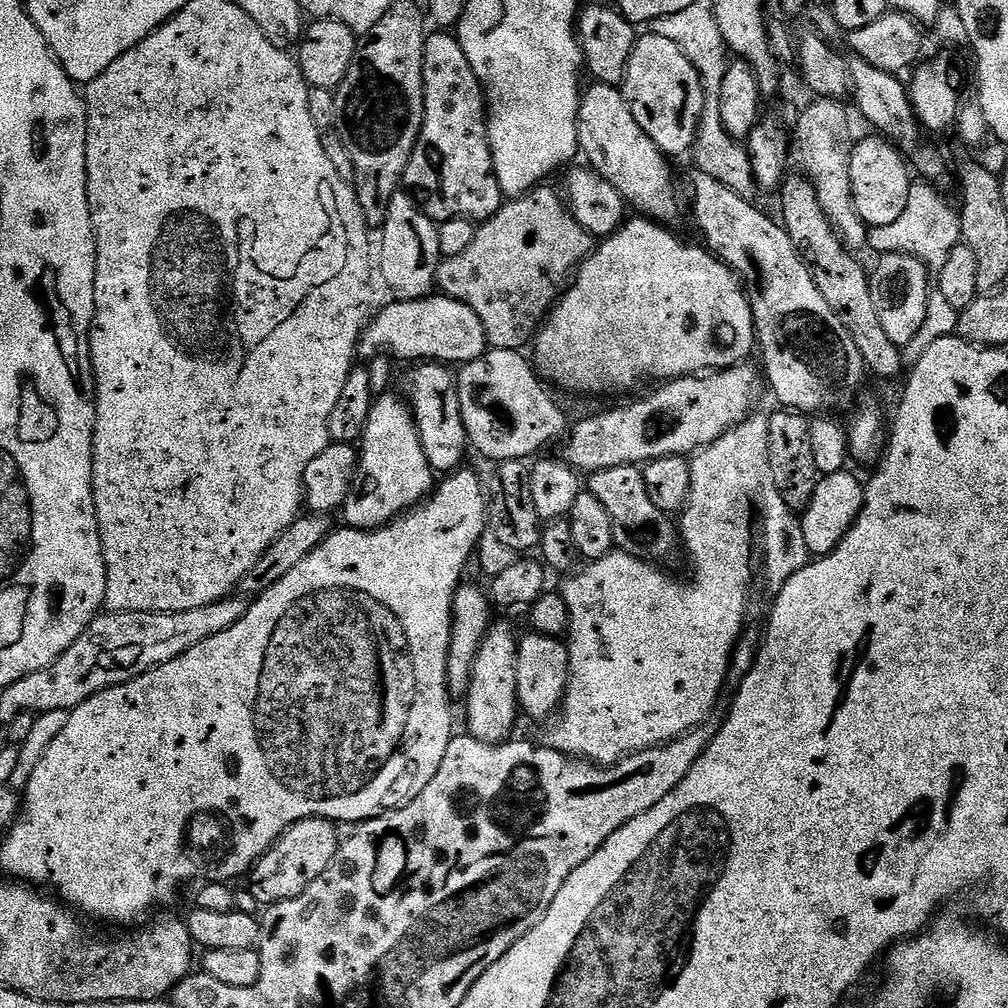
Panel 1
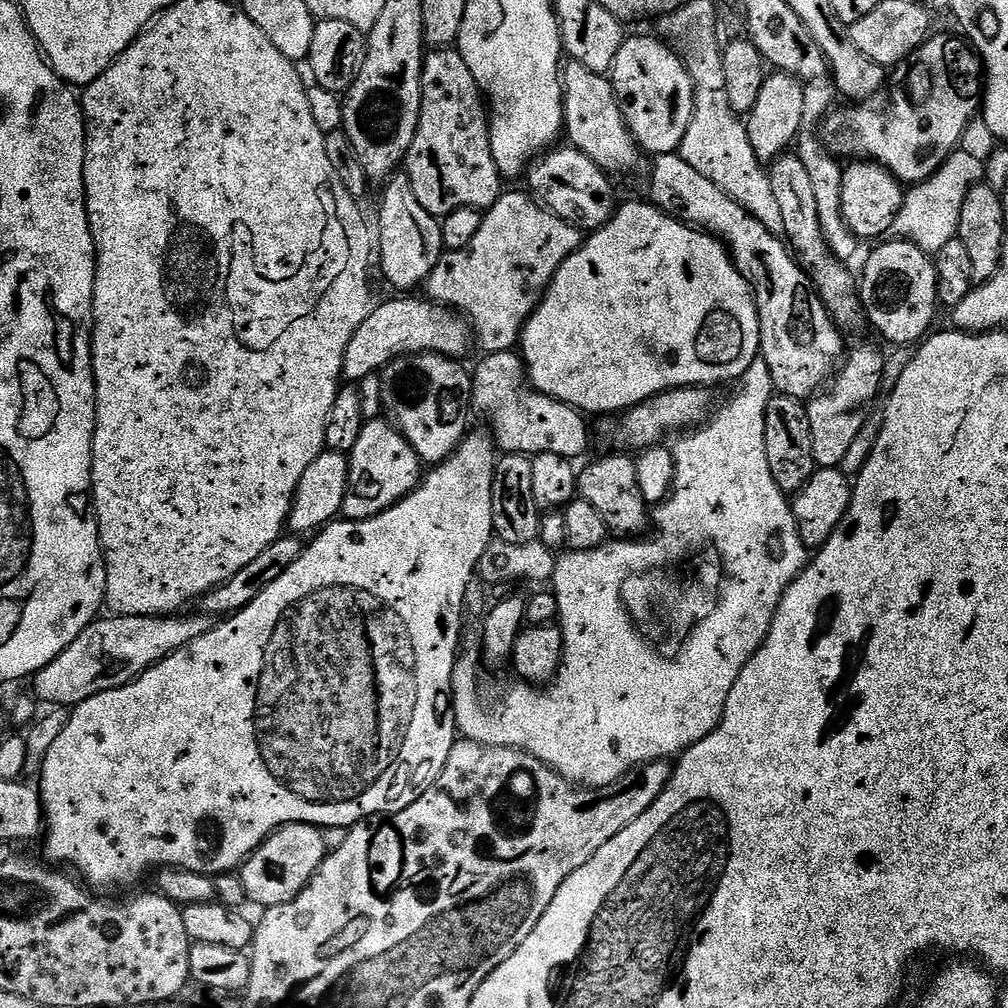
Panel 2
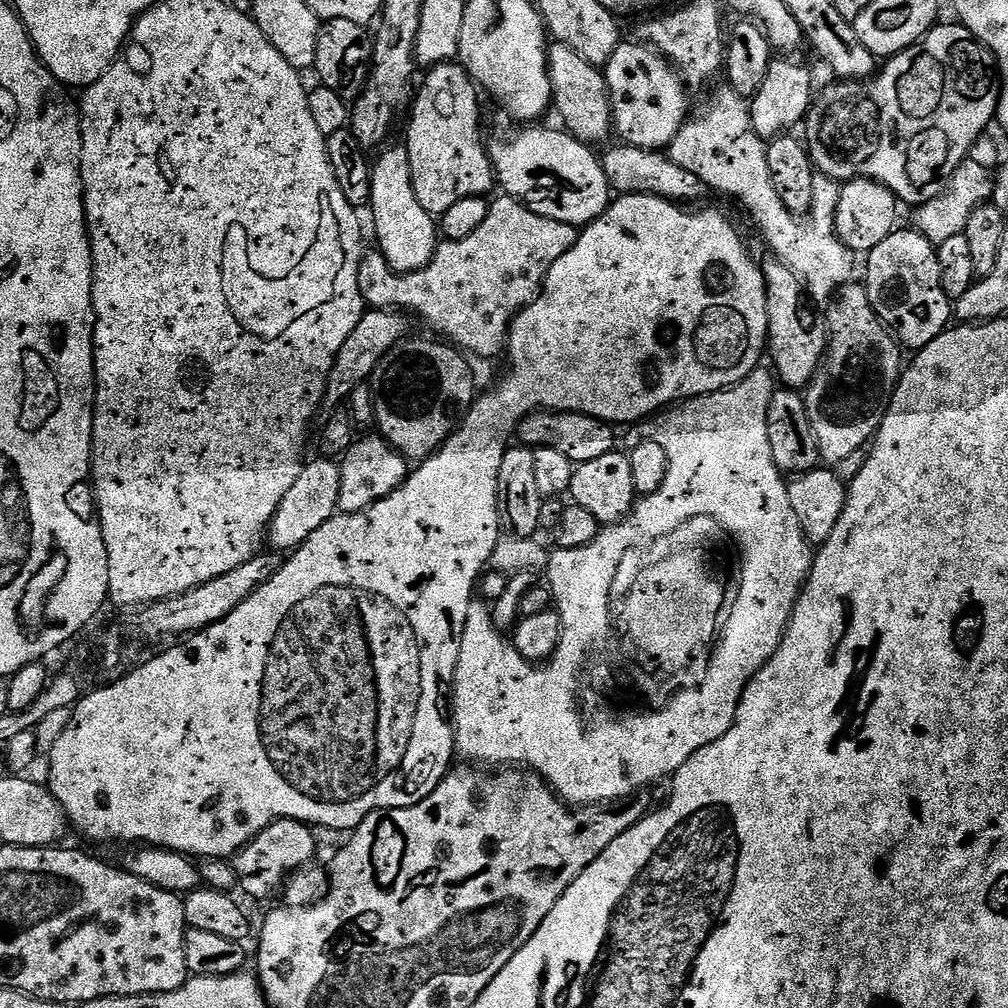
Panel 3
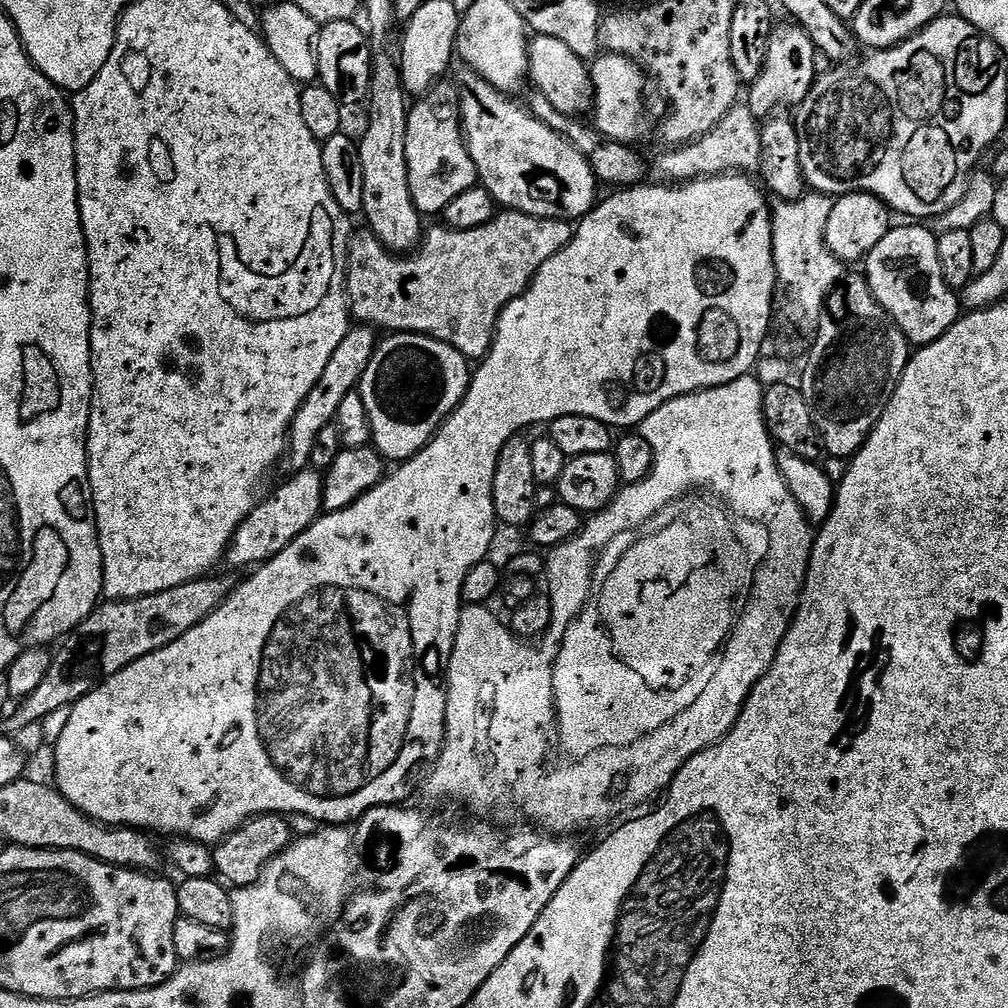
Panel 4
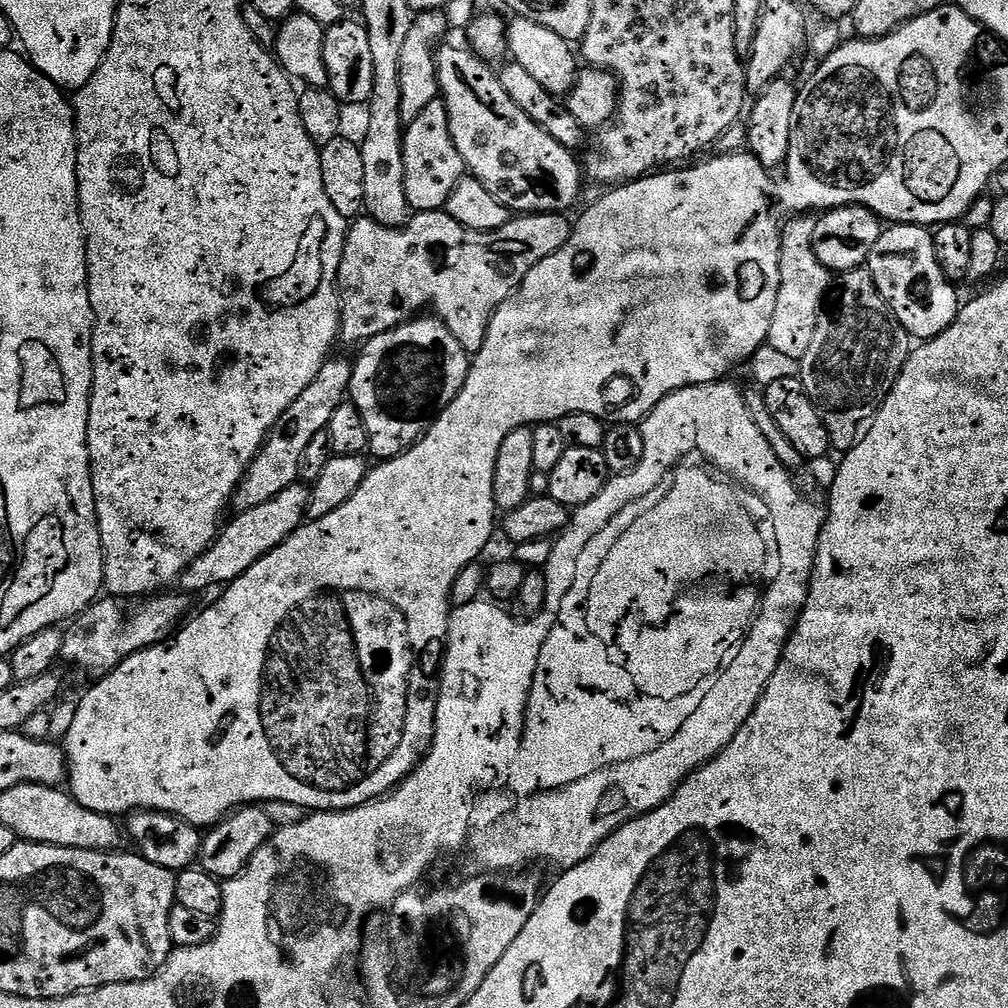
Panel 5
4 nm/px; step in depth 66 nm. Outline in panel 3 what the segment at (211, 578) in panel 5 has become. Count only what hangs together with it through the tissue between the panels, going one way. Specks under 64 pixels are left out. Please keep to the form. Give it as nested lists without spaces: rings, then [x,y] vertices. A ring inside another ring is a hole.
[[[309,459],[301,467],[294,486],[286,490],[286,496],[282,498],[266,533],[267,539],[272,539],[271,547],[281,554],[299,548],[307,542],[310,534],[314,534],[314,530],[318,530],[318,526],[337,515],[340,506],[340,466],[335,459],[319,459]]]

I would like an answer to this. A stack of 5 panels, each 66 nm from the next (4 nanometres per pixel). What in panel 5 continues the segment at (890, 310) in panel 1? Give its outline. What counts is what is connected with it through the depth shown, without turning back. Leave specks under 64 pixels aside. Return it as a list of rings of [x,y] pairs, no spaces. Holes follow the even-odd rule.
[[[892,224],[885,227],[878,242],[874,242],[866,265],[874,278],[874,286],[878,286],[878,294],[886,298],[908,335],[920,342],[942,334],[954,323],[962,307],[957,285],[948,280],[946,274],[942,274],[942,266],[938,266],[932,238],[933,233],[919,224]]]

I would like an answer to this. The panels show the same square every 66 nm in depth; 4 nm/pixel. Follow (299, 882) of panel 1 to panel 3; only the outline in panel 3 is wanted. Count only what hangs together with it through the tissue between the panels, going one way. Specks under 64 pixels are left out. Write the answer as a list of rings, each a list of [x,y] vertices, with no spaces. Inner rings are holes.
[[[281,818],[265,825],[252,840],[244,844],[231,857],[230,863],[236,872],[239,891],[244,891],[248,896],[268,896],[279,886],[284,872],[295,873],[317,852],[318,847],[314,842],[309,825],[305,824],[303,820]]]

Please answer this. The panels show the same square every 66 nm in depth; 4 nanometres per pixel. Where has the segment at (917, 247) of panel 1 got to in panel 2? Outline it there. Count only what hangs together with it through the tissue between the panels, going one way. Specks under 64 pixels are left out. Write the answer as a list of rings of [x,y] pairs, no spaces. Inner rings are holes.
[[[956,149],[944,160],[943,166],[928,180],[913,185],[904,195],[904,204],[892,224],[893,239],[908,240],[924,252],[940,252],[948,242],[957,237],[958,222],[961,221],[962,205],[971,185],[983,181],[986,164],[981,158]]]

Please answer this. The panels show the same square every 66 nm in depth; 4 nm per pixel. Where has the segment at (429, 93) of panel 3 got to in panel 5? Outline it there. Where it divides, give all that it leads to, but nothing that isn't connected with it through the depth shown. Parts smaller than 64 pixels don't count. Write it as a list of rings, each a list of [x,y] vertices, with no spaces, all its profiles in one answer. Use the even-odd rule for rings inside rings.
[[[436,99],[414,118],[414,122],[406,125],[404,133],[404,165],[406,166],[406,196],[409,209],[413,213],[438,212],[447,205],[450,194],[458,186],[460,180],[465,179],[466,169],[462,154],[458,152],[458,146],[454,144],[454,138],[450,134],[450,118],[443,99]]]

